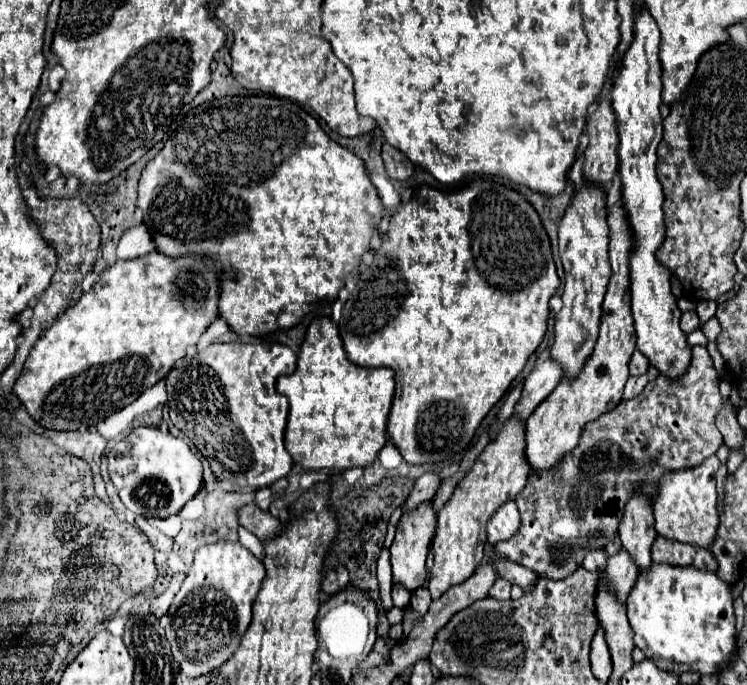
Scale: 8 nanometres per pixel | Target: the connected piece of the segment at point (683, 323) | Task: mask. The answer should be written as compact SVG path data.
M684 311L682 317L680 317L680 329L684 333L690 333L696 327L698 327L698 315L696 315L696 311Z

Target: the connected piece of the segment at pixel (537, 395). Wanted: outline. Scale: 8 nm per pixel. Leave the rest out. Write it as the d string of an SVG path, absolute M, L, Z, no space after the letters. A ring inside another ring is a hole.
M546 359L542 365L538 365L524 383L522 399L516 405L514 415L520 415L522 419L528 419L530 413L554 391L554 387L562 379L562 367L554 363L554 359Z

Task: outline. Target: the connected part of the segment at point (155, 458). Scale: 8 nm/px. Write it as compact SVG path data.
M136 427L128 437L112 447L108 453L108 477L118 491L120 501L136 515L142 517L168 517L178 513L186 501L190 501L202 485L202 463L190 451L186 441L170 433L162 433L158 427Z

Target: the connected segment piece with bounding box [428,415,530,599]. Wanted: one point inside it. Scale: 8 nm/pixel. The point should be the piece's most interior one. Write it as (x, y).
(500, 472)

